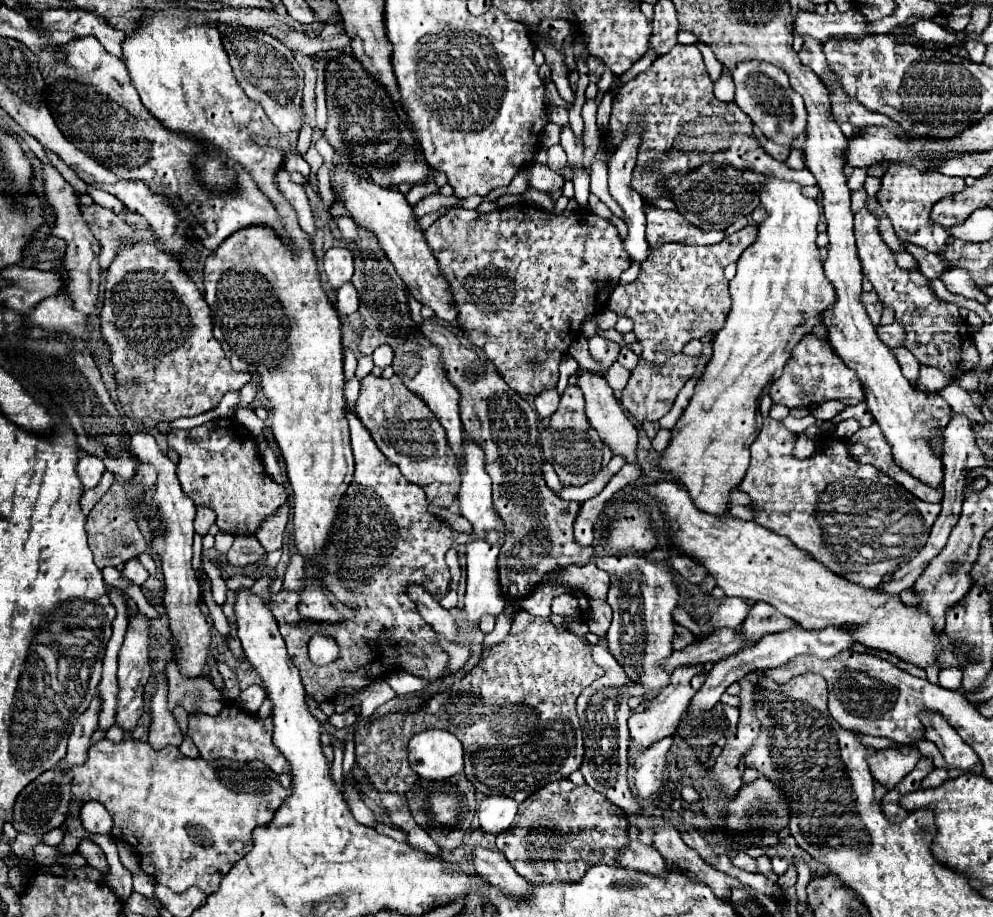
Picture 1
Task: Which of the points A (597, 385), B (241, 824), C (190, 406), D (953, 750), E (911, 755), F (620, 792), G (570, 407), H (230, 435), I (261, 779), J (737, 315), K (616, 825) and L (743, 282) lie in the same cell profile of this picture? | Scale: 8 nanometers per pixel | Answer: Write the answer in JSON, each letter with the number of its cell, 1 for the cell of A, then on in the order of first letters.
{"A":1,"B":2,"C":3,"D":4,"E":5,"F":6,"G":7,"H":8,"I":2,"J":9,"K":10,"L":9}

